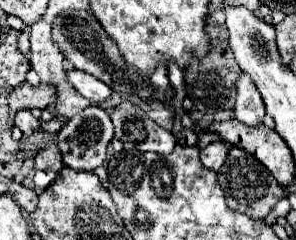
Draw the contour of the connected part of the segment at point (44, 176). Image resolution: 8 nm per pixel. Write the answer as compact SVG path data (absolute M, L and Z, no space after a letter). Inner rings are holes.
M37 171L35 173L35 185L41 189L47 189L57 179L59 179L59 173L55 173L55 171Z

